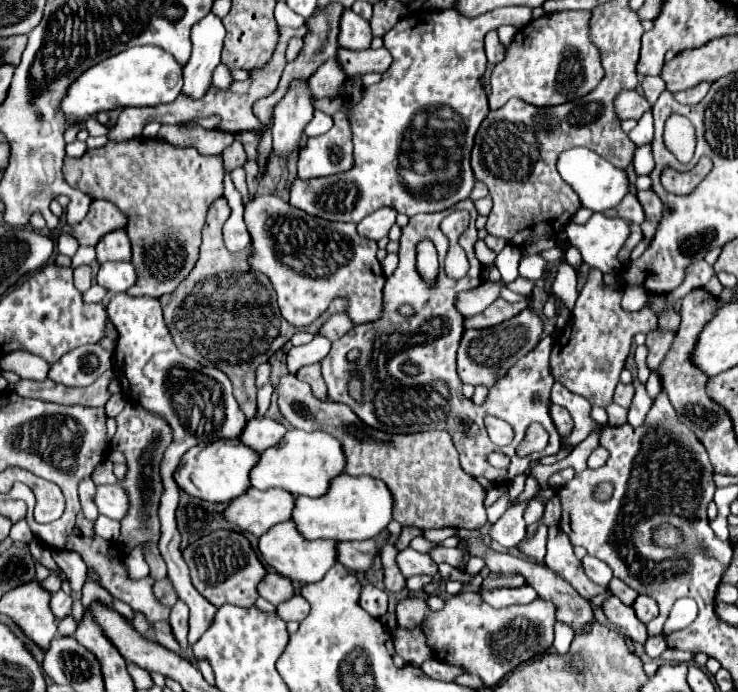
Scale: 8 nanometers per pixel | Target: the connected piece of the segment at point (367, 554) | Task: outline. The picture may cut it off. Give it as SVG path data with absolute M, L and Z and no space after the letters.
M352 540L338 544L338 562L352 572L366 572L378 556L376 540Z

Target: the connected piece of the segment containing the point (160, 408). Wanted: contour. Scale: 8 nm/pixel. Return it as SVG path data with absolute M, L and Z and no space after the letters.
M114 294L108 304L108 316L118 330L118 342L114 350L114 374L120 380L122 392L128 400L140 404L144 410L168 422L172 428L172 442L162 458L162 486L164 492L160 496L160 540L158 550L168 566L168 576L174 584L174 590L180 600L184 600L190 608L190 646L210 628L214 614L218 612L208 600L198 596L196 588L190 582L188 566L180 554L180 532L176 528L176 508L180 500L180 488L174 480L174 472L180 464L184 452L188 452L196 444L214 442L218 438L238 438L246 426L246 416L240 412L236 398L232 396L230 380L214 366L200 366L188 356L180 354L174 346L172 336L162 318L162 308L156 298L148 296L128 296Z

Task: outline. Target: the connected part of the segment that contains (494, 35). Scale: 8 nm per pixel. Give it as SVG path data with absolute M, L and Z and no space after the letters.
M490 30L486 34L486 56L488 56L488 62L490 64L498 64L504 60L504 48L498 40L498 32L496 30Z

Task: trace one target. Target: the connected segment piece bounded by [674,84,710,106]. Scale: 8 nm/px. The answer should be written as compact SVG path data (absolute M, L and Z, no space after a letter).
M698 84L698 86L690 88L690 90L676 92L674 98L676 98L680 104L690 104L690 106L692 106L692 104L698 104L698 102L702 100L702 96L706 96L708 88L710 88L710 84Z

